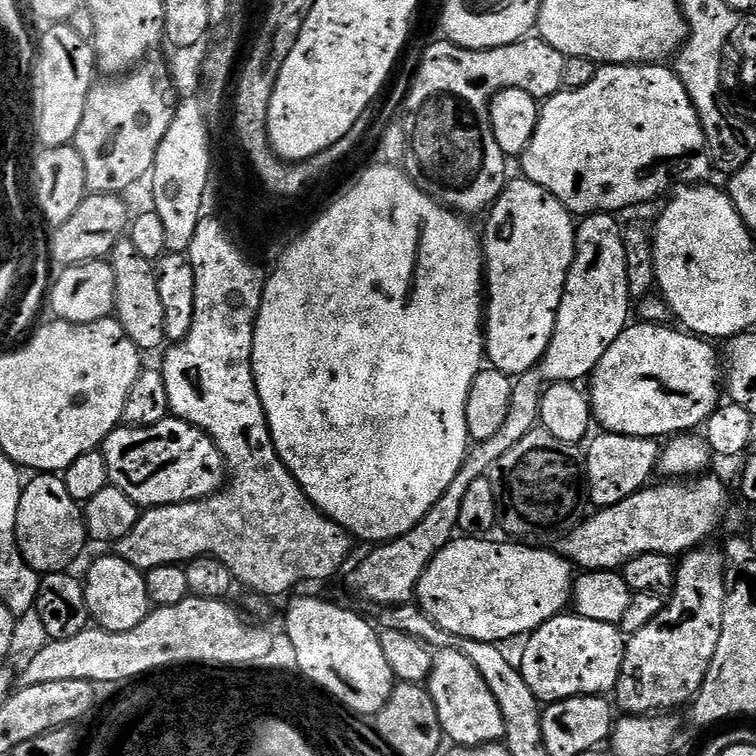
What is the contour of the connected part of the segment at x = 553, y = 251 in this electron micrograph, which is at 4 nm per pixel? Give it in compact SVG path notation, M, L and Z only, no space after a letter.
M523 178L513 179L511 183L505 187L504 192L496 199L490 211L487 213L488 221L484 224L484 232L482 228L482 251L484 253L484 278L486 281L486 319L484 321L484 351L486 360L493 368L497 368L502 374L513 378L526 374L526 370L537 367L540 360L546 354L546 350L550 346L550 338L554 334L554 322L558 314L558 306L562 302L562 290L566 286L566 278L568 271L572 265L572 259L576 253L576 230L577 225L574 223L573 213L568 211L568 207L562 202L558 202L558 198L554 198L554 194L550 194L542 186L538 186L534 182Z

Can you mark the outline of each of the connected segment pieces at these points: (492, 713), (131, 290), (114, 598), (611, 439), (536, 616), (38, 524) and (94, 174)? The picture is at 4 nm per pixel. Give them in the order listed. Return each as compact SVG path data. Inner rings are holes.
M442 648L435 653L432 673L429 674L426 687L434 706L438 706L438 722L442 722L445 737L453 745L462 748L477 748L483 744L495 744L503 741L504 719L490 686L482 682L482 674L466 658L466 654L456 652L453 648Z
M125 238L112 249L110 263L116 283L115 319L119 320L122 330L126 330L130 342L134 342L141 353L159 353L166 344L166 314L162 311L162 298L158 295L158 278L153 261L142 258L142 254L132 248L131 240Z
M118 554L98 557L89 566L88 577L83 577L82 580L91 623L97 628L105 628L108 632L134 630L134 626L145 620L150 611L144 578L145 573L130 566L130 562L126 562Z
M601 431L599 435L593 435L587 441L584 456L584 474L588 477L588 498L597 509L614 506L645 487L653 479L652 472L654 476L657 471L662 451L661 445L656 440L630 438L606 431Z
M453 538L426 566L416 587L415 603L446 634L470 638L478 642L500 644L515 636L527 637L561 615L569 607L574 583L574 568L559 551L547 552L544 546L529 546L524 542L499 544L493 538Z
M36 474L33 480L23 485L18 502L18 522L16 523L16 544L24 561L34 571L47 574L71 569L72 563L80 556L84 540L89 539L84 527L81 505L70 498L63 479L56 474Z
M150 58L137 65L130 73L113 78L102 78L95 81L87 95L86 107L83 111L81 125L73 140L73 147L82 155L86 168L88 192L122 194L127 186L143 174L152 171L153 160L158 146L173 121L175 109L180 96L170 77L169 65L164 61Z

